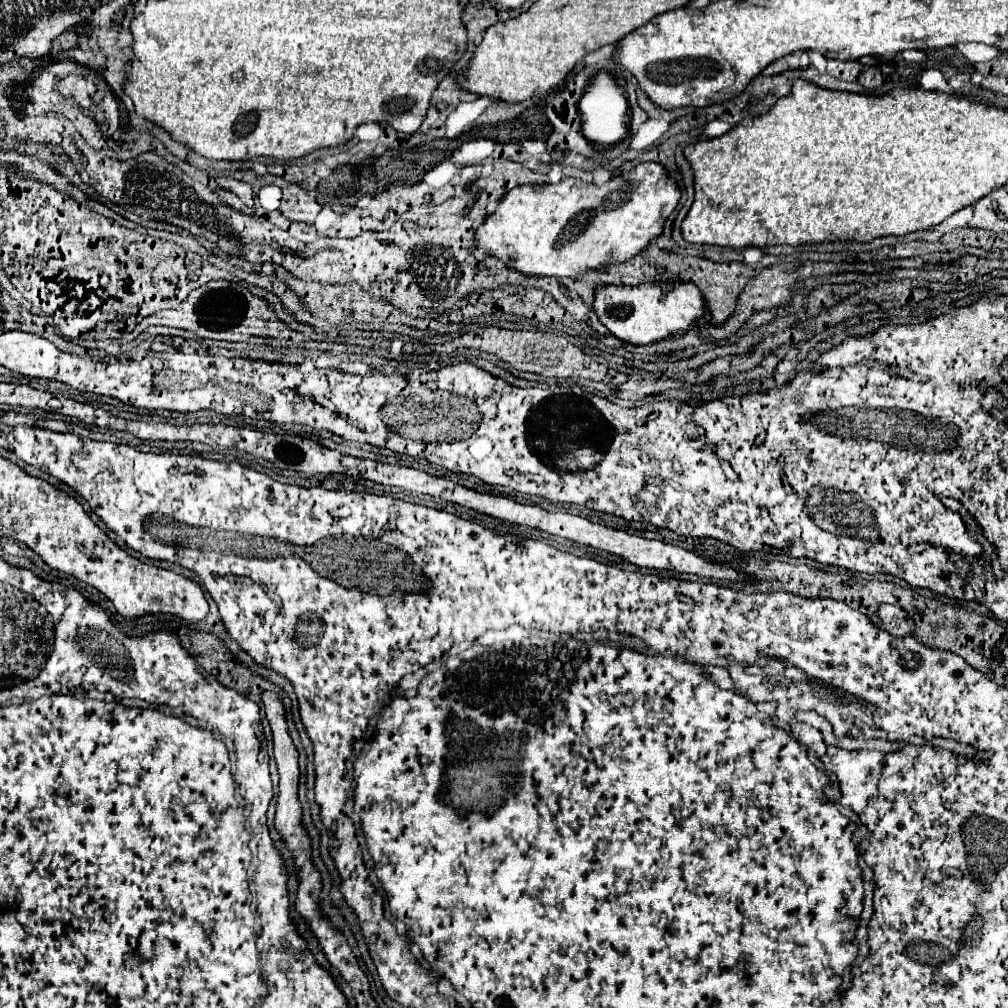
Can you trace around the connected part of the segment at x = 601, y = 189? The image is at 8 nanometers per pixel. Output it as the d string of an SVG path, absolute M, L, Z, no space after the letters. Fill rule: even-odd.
M644 162L644 164L638 164L632 172L622 172L622 176L616 176L612 178L610 182L606 182L604 186L594 186L594 184L584 184L582 180L578 178L566 178L562 180L560 184L524 184L524 186L516 186L512 188L510 192L506 192L502 198L500 198L500 204L498 204L498 210L494 214L490 214L484 224L474 232L474 250L470 248L470 252L476 256L476 260L486 260L488 256L494 256L502 262L508 260L508 266L524 276L554 276L554 278L576 278L580 272L584 270L600 270L600 267L608 266L608 264L614 264L614 262L628 262L632 260L638 252L642 252L654 238L658 238L664 230L664 222L668 218L668 212L672 212L672 208L676 208L680 200L680 190L678 186L668 178L668 172L658 164L658 162Z

